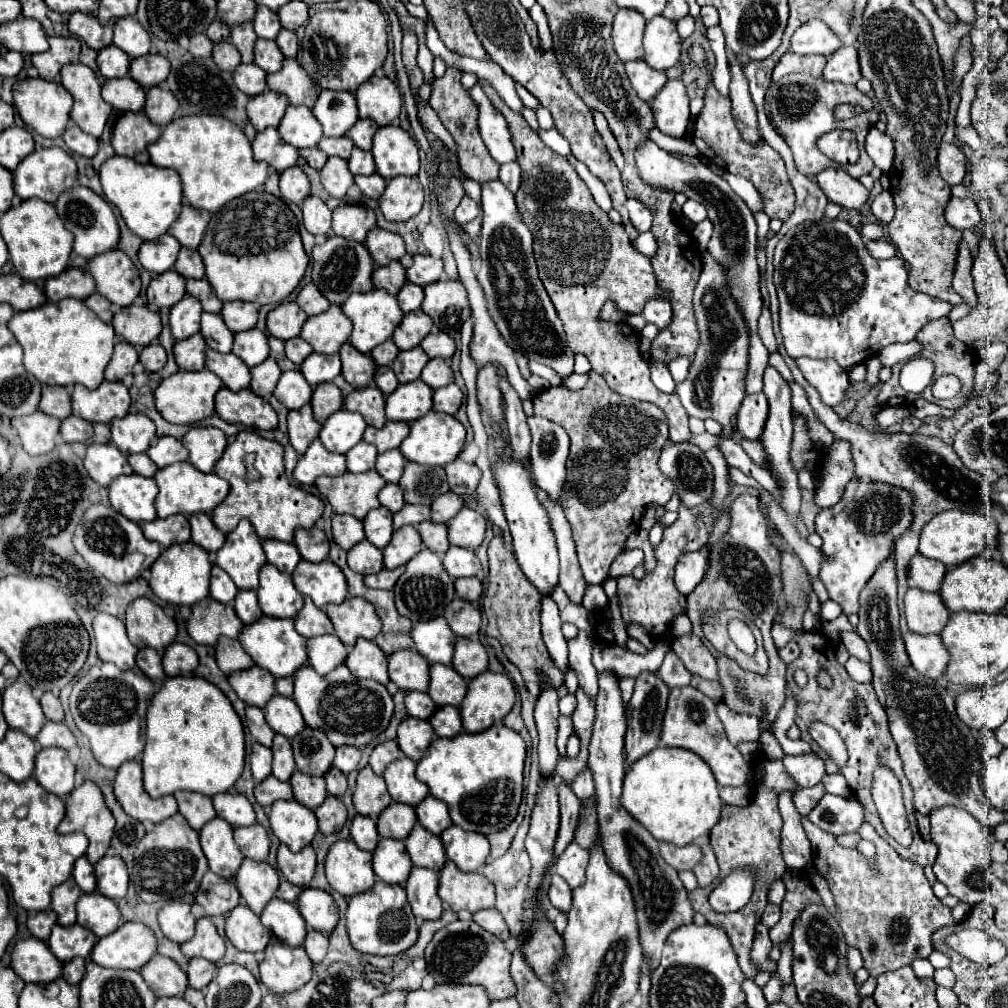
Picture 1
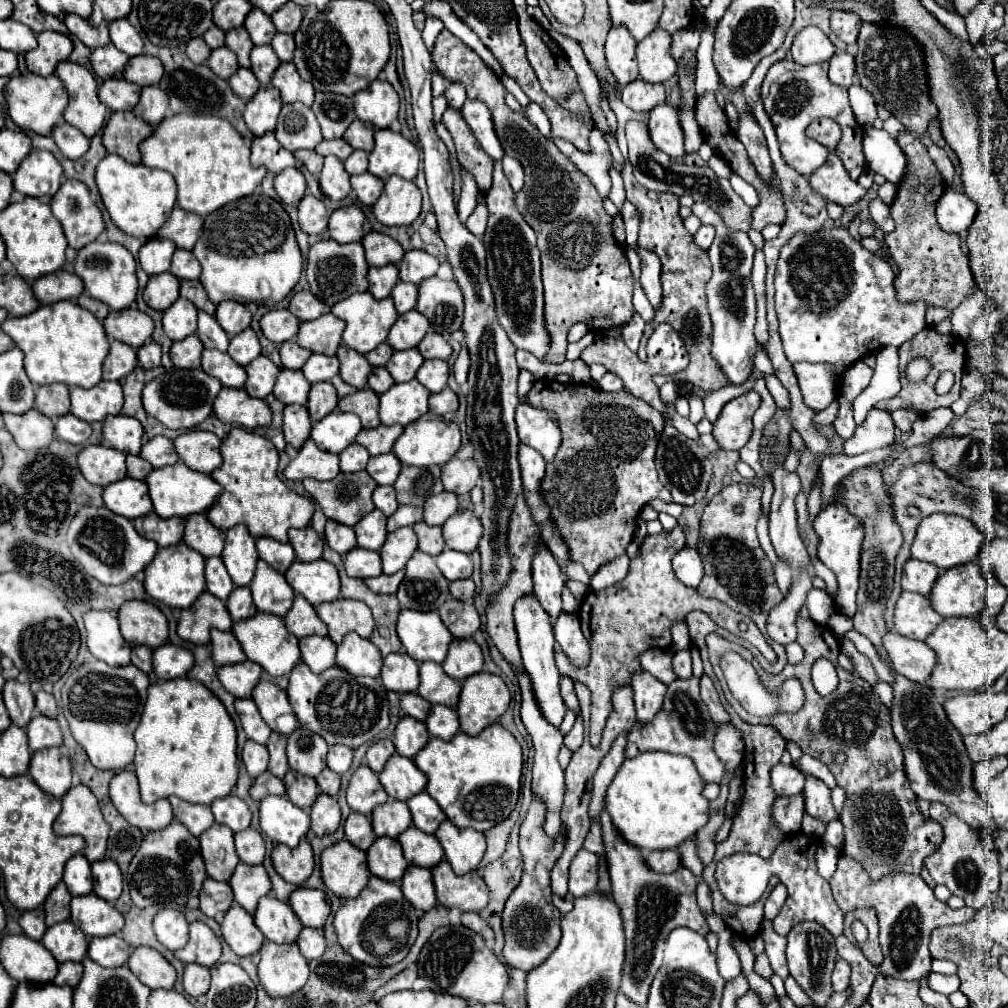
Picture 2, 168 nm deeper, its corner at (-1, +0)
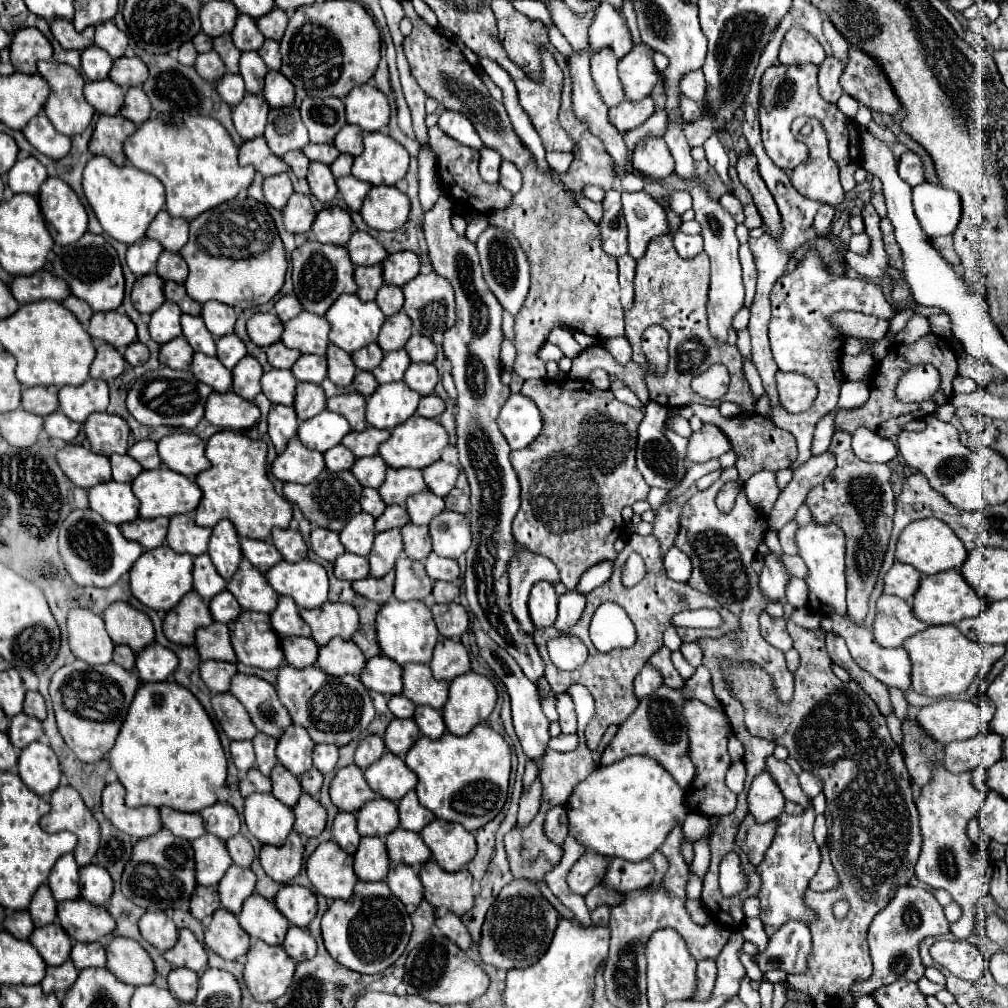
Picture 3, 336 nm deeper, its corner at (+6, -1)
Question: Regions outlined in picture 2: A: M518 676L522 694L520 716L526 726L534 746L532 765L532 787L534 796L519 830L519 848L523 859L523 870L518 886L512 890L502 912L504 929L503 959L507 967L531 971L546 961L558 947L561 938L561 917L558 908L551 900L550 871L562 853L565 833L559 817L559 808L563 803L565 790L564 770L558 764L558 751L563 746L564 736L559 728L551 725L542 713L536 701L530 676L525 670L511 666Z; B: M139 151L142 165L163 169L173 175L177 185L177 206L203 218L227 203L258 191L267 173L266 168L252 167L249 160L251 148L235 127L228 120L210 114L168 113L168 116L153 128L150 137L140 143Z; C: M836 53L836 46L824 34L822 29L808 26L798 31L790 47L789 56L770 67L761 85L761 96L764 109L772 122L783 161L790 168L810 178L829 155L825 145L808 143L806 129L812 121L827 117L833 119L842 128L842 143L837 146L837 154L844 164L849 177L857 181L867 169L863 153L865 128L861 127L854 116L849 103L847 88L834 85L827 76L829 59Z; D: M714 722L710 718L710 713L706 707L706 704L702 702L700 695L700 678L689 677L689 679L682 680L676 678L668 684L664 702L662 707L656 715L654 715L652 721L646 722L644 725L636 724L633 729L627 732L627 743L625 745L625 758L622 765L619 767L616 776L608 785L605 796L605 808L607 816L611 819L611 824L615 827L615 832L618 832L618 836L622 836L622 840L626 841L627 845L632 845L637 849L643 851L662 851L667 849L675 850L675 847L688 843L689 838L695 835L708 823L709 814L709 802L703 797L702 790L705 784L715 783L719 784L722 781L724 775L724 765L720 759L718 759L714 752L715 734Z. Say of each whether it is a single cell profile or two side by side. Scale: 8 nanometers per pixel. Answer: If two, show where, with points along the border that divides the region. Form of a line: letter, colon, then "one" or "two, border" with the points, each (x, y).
A: two, border (534, 794), (546, 807), (542, 826), (543, 830), (549, 836), (555, 837), (562, 829)
B: one
C: two, border (788, 57), (800, 64), (828, 62)
D: two, border (625, 758), (651, 750), (662, 750), (685, 755), (692, 761), (697, 774), (705, 783)

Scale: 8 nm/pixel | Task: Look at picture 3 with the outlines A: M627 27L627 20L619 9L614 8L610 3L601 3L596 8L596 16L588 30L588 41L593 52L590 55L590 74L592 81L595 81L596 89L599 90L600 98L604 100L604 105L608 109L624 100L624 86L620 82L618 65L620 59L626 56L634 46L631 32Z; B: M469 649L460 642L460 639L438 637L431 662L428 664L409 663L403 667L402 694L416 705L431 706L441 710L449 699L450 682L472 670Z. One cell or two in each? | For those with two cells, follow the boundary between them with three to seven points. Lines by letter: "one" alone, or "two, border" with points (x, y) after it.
A: two, border (593, 53), (603, 46), (607, 46), (619, 59)
B: two, border (427, 665), (436, 679), (449, 683)

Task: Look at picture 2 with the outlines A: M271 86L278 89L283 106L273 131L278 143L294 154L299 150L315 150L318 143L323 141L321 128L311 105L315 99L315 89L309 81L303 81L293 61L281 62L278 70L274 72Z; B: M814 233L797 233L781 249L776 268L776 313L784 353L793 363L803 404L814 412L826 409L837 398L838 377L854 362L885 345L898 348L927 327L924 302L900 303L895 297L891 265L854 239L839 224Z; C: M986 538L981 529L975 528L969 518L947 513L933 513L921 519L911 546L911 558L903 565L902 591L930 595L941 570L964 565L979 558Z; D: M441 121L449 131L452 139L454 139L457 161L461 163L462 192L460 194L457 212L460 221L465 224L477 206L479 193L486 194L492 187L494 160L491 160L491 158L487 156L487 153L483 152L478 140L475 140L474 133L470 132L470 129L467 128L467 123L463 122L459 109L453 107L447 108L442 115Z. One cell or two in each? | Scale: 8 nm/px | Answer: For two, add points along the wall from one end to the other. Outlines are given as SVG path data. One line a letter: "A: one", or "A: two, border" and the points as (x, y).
A: two, border (283, 104), (298, 101), (310, 106)
B: two, border (793, 364), (799, 361), (825, 362), (838, 376)
C: two, border (911, 558), (934, 564), (940, 570)
D: two, border (461, 168), (474, 179), (479, 192)

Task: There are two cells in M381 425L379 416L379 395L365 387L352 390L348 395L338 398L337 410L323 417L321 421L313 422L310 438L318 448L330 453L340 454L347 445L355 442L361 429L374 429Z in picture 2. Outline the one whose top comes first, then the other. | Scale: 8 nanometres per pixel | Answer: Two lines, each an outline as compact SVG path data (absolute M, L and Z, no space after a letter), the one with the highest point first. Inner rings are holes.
M368 387L352 390L348 395L339 397L337 410L353 413L359 418L363 429L374 429L381 425L379 395Z
M335 410L321 421L313 422L310 438L318 448L340 454L347 445L355 442L362 428L359 418L353 413Z

